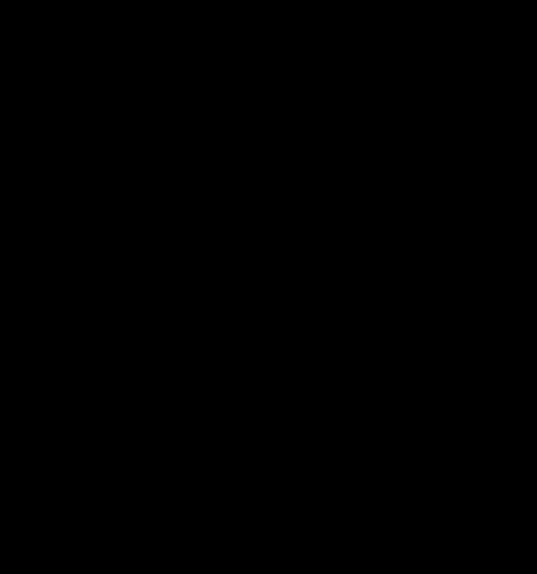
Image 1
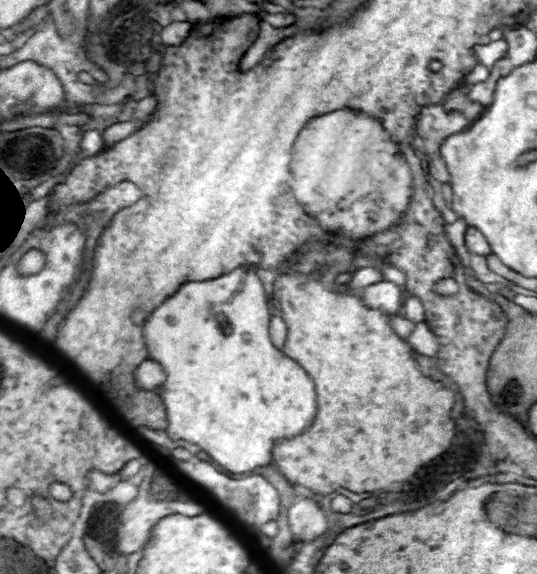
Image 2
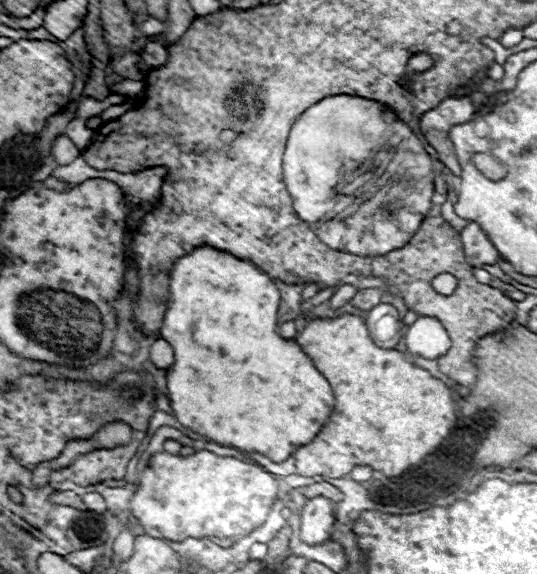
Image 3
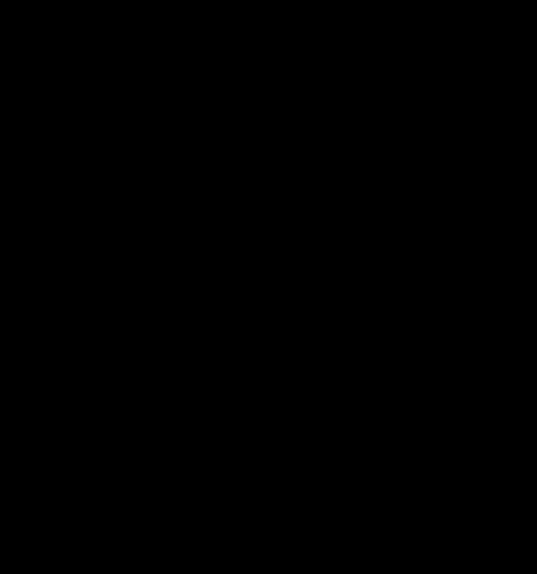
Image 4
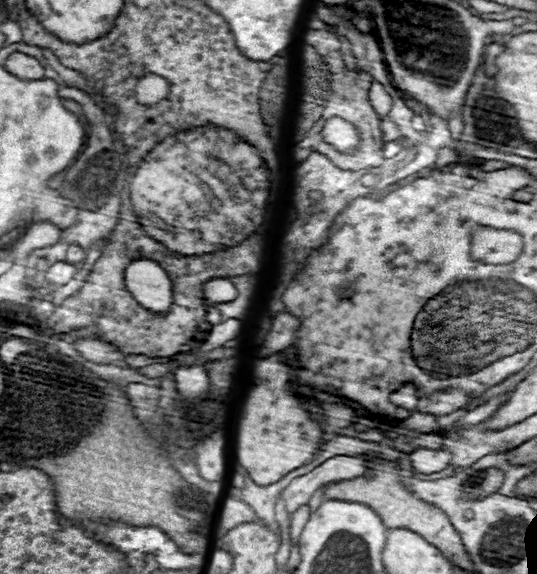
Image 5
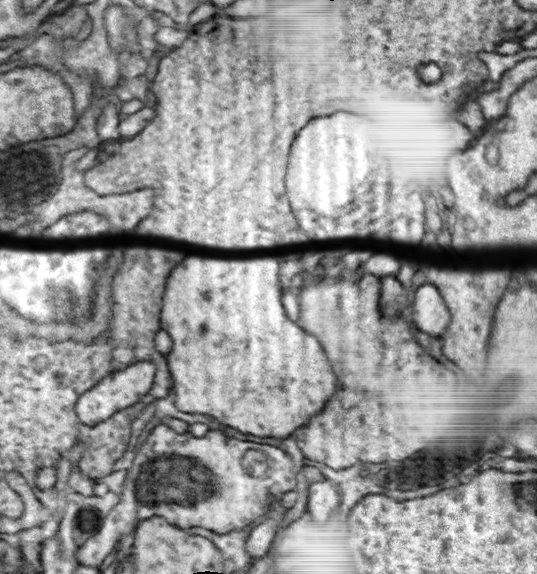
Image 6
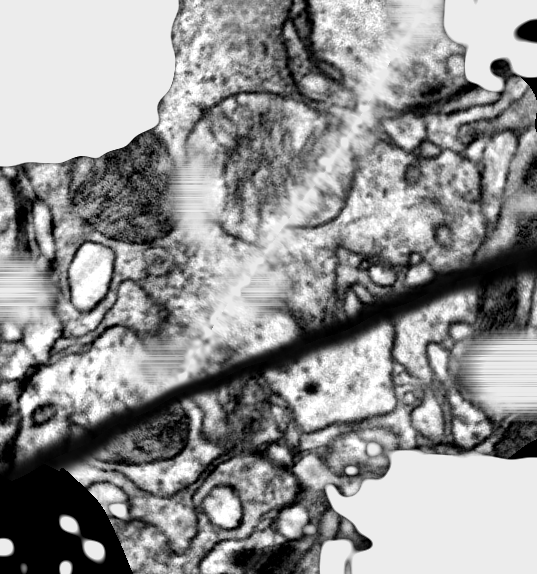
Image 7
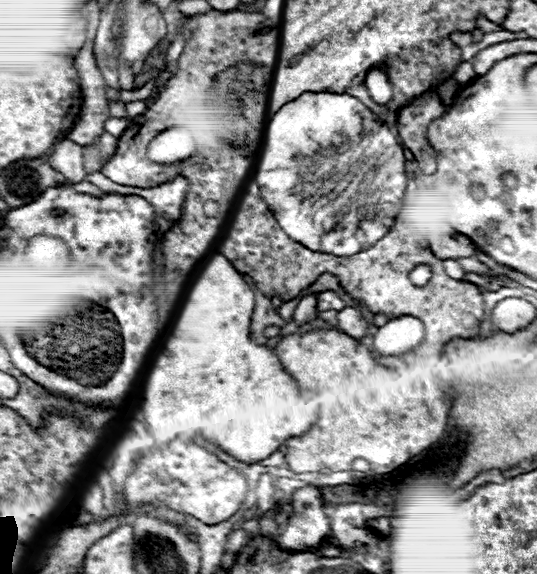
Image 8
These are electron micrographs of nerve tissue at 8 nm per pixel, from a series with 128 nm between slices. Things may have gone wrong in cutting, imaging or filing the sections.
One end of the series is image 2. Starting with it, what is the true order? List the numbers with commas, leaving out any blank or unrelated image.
2, 6, 3, 8, 7, 5

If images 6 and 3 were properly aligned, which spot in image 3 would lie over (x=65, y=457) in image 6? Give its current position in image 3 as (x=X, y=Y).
(x=64, y=469)

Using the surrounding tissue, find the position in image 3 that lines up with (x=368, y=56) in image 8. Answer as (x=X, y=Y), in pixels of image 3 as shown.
(x=394, y=62)

